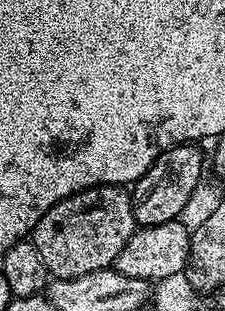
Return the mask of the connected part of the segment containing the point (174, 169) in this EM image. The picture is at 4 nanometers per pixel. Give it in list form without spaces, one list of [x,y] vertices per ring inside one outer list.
[[[197,143],[170,148],[136,181],[132,188],[135,225],[160,226],[160,222],[172,222],[183,215],[181,212],[189,206],[202,180],[202,152],[198,148],[201,147]]]

